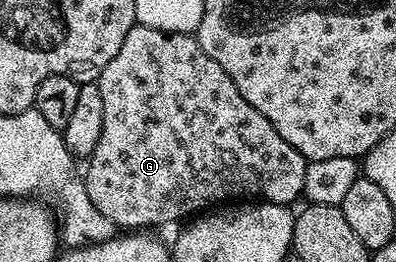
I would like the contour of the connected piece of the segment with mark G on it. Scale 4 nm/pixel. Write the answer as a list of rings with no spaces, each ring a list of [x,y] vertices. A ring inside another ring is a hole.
[[[135,24],[131,31],[127,31],[127,39],[123,39],[123,47],[119,47],[119,55],[103,67],[101,76],[97,78],[95,84],[99,87],[99,95],[103,95],[103,135],[99,135],[99,147],[95,147],[89,165],[83,169],[83,180],[87,199],[95,203],[98,209],[106,219],[111,219],[111,223],[121,231],[145,231],[149,225],[169,225],[172,221],[184,222],[202,211],[212,210],[222,203],[232,202],[234,199],[256,199],[258,201],[270,201],[280,205],[292,206],[296,197],[300,198],[305,191],[305,167],[306,159],[271,127],[271,123],[243,95],[239,95],[239,87],[231,83],[231,75],[199,47],[196,36],[188,33],[168,33],[159,31],[155,27]]]

